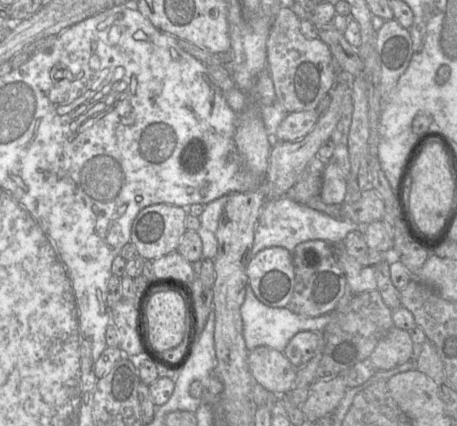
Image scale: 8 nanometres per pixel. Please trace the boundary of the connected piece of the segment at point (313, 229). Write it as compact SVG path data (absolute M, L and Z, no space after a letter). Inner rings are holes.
M290 196L267 199L256 225L251 257L265 248L281 246L292 251L298 244L309 240L324 240L331 244L343 242L351 231L362 231L365 224L356 224L341 217L341 205L325 204L320 198L314 198L307 204L300 204Z

